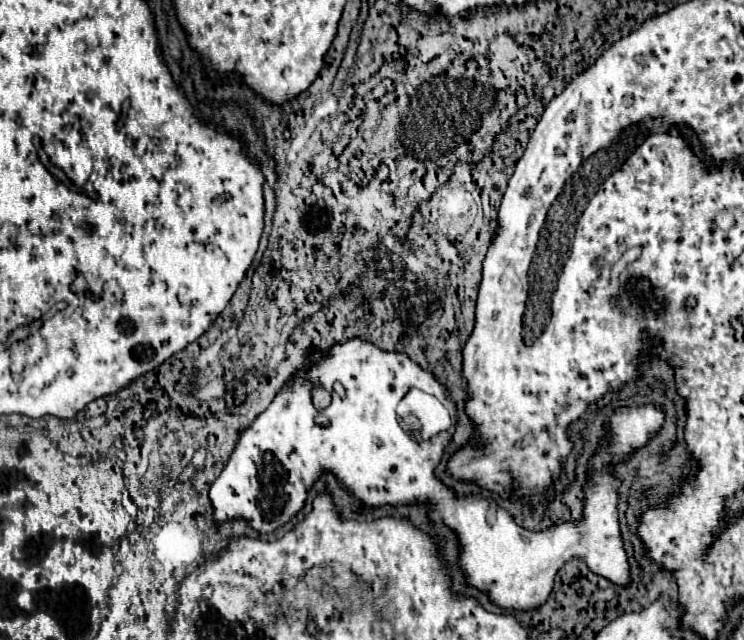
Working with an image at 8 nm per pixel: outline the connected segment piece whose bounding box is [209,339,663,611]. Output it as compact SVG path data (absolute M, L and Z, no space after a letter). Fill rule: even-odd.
M353 339L347 341L345 345L335 345L327 357L315 353L317 363L309 369L307 375L297 373L293 383L285 385L273 403L253 421L249 429L245 429L239 437L239 443L225 465L223 473L215 479L215 483L209 489L209 499L213 503L213 517L215 525L223 525L225 521L237 521L245 519L253 531L259 535L271 535L277 529L281 529L285 523L289 523L303 507L309 495L309 489L319 481L323 473L335 475L339 485L353 495L355 505L359 507L383 507L383 505L425 505L427 509L427 519L429 525L447 525L455 531L457 541L459 541L459 567L465 575L467 587L475 587L483 591L491 603L495 603L501 609L515 609L515 611L533 611L545 605L545 601L551 595L553 589L553 579L559 567L569 561L571 557L581 557L589 565L591 571L597 575L607 577L609 581L617 585L625 585L629 581L629 563L627 555L621 545L621 533L619 533L619 523L617 523L617 487L619 483L607 473L607 465L615 457L629 455L635 447L643 447L653 433L659 431L663 423L663 413L653 407L645 405L639 409L619 409L611 417L611 431L613 431L613 443L609 443L611 451L599 453L591 467L597 475L589 479L587 485L587 501L583 509L583 521L581 523L561 523L553 529L547 531L527 531L519 525L513 523L513 517L501 509L495 501L475 495L475 497L457 497L453 491L449 491L439 479L435 479L433 469L439 465L445 445L449 443L449 435L439 435L433 439L411 439L399 425L397 421L397 405L403 399L403 395L411 389L417 387L421 391L431 391L439 401L447 401L451 415L455 419L455 405L451 403L447 391L443 385L429 373L423 371L417 363L413 363L407 355L403 353L387 353L377 349L371 343ZM313 385L325 387L327 391L333 391L333 401L325 409L317 409L311 403L311 389Z

